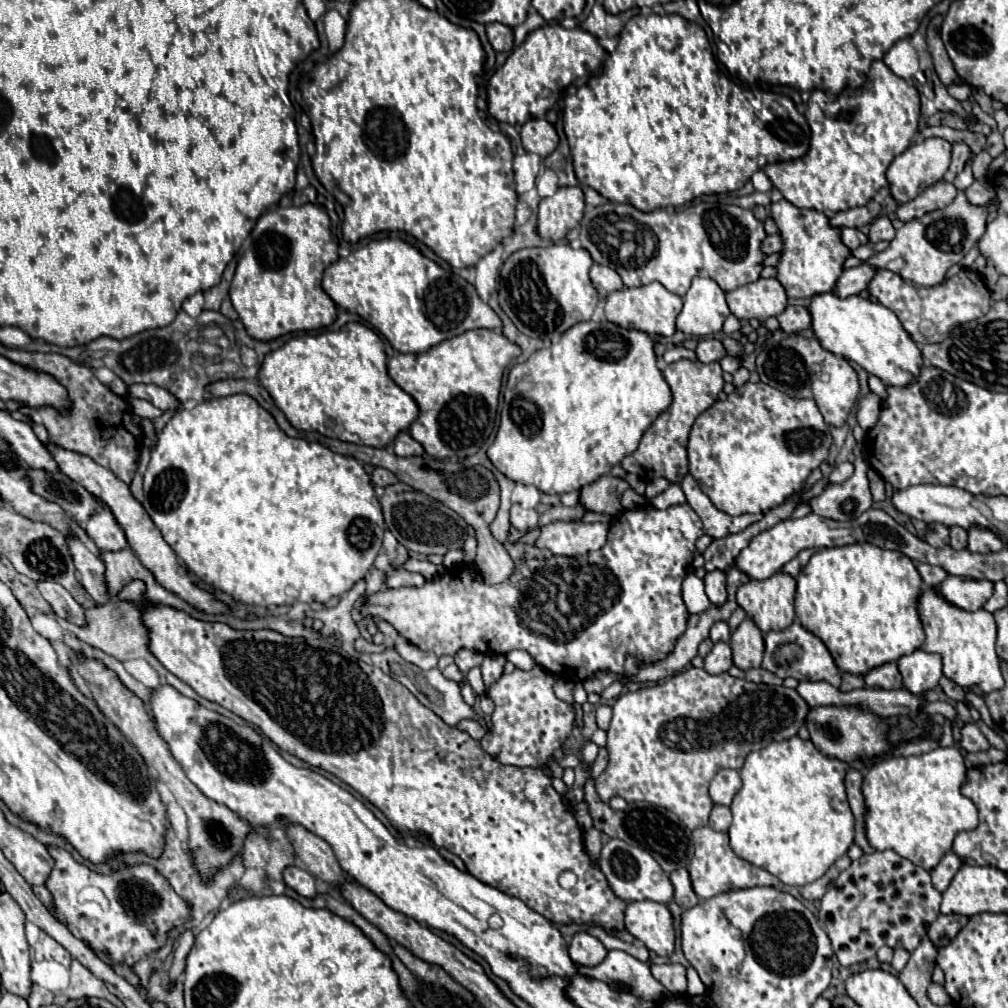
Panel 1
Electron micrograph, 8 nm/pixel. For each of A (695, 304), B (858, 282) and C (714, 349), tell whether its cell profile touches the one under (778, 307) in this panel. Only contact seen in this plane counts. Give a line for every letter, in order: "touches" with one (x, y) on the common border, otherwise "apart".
A: touches (726, 303)
B: apart
C: apart

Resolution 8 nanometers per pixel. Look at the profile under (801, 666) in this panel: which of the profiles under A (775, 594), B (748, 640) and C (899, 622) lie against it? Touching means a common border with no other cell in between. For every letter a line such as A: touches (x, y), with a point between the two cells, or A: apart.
A: touches (780, 629)
B: touches (762, 657)
C: touches (822, 642)

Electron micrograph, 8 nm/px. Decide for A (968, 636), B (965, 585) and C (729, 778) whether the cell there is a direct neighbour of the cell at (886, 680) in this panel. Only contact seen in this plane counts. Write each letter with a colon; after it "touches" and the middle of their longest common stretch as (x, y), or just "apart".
A: apart
B: apart
C: apart

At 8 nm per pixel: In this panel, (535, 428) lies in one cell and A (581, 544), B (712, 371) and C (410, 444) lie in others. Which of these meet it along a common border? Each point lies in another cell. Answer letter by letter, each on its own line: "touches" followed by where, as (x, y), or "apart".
A: apart
B: touches (656, 417)
C: apart

